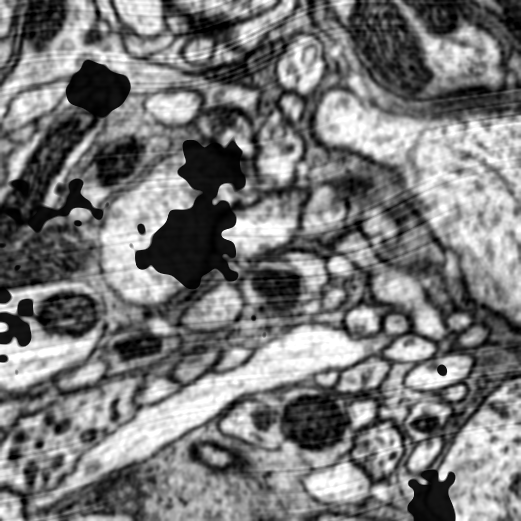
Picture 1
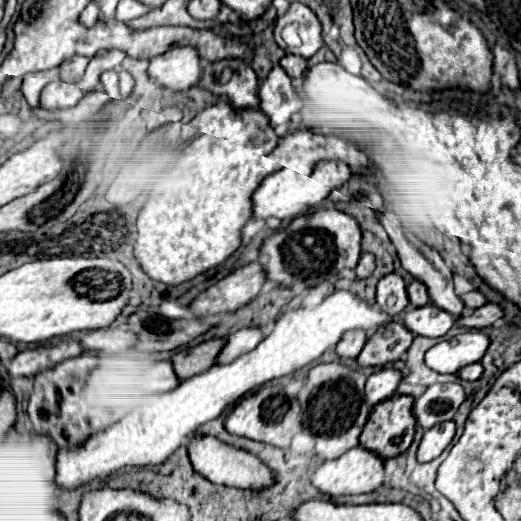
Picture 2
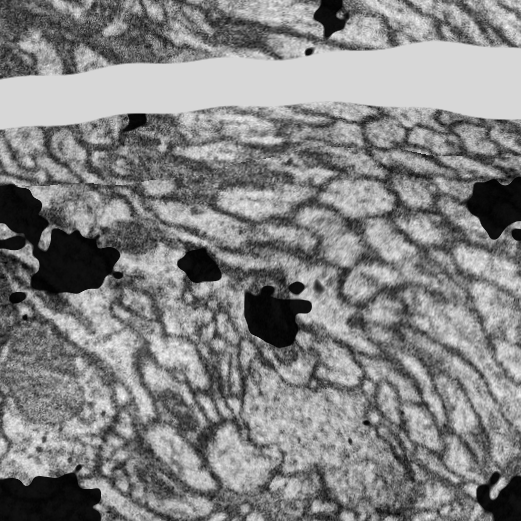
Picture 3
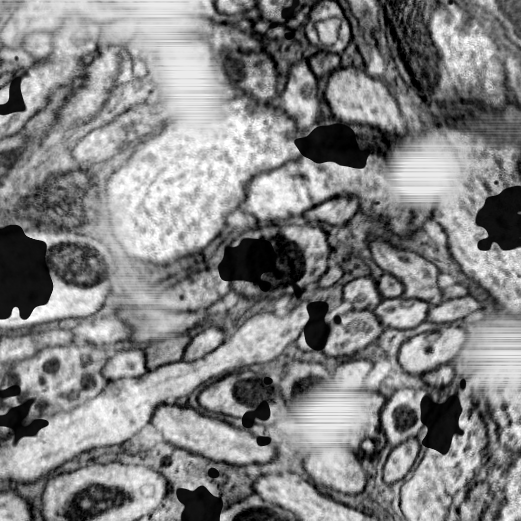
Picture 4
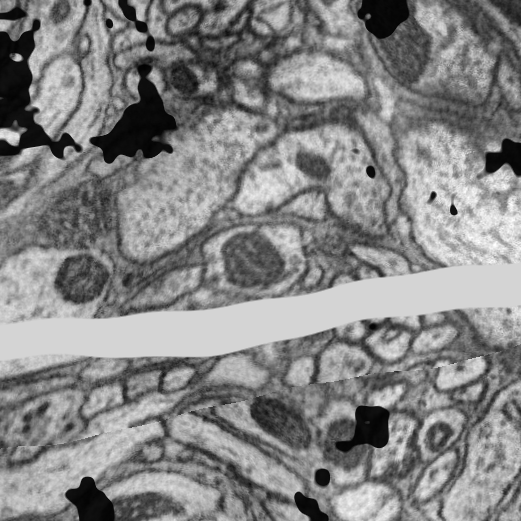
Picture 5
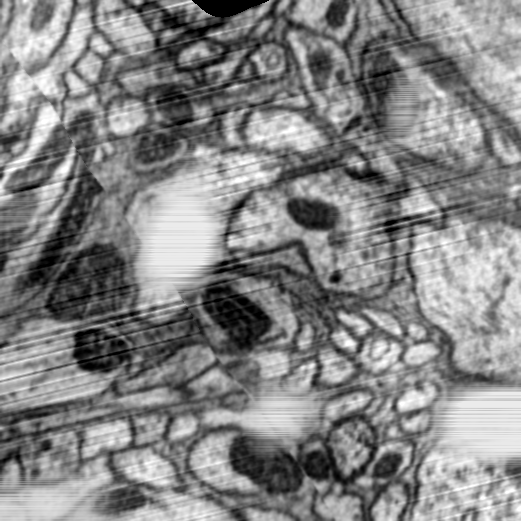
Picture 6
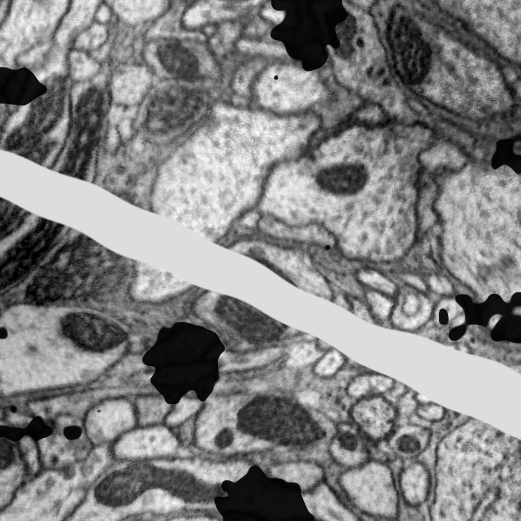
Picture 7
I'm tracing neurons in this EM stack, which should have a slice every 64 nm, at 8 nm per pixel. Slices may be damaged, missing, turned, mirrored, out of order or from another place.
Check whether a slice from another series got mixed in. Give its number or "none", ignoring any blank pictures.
3

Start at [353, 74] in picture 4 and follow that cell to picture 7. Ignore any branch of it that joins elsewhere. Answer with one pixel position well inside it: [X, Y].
[285, 88]

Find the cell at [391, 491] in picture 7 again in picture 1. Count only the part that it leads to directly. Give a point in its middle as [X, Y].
[345, 482]

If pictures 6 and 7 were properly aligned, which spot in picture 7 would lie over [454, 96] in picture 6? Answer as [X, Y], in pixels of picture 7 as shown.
[471, 43]

